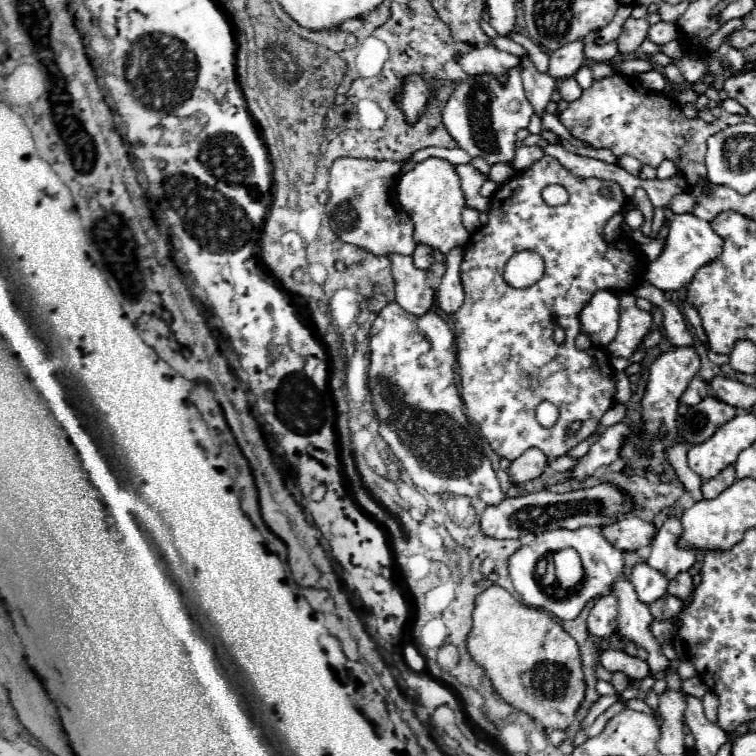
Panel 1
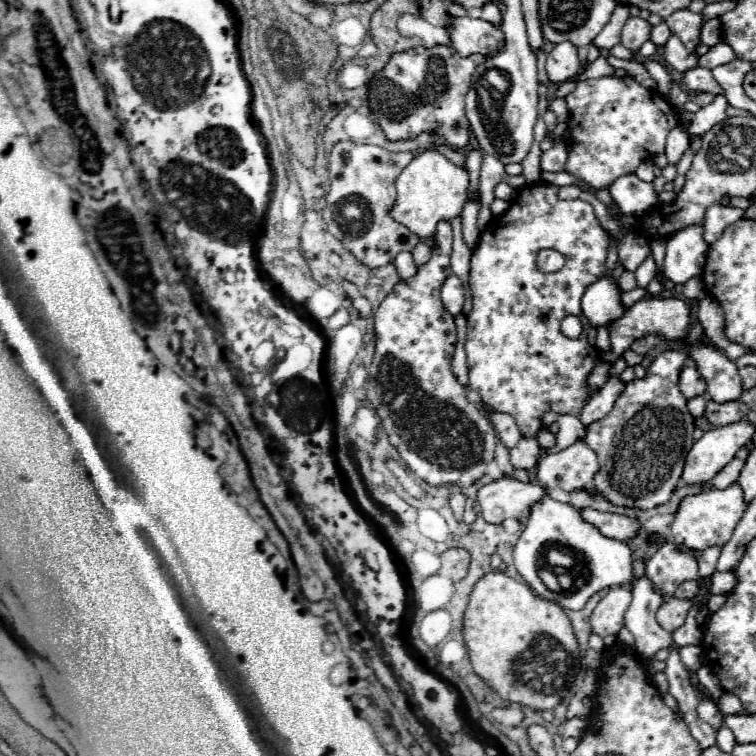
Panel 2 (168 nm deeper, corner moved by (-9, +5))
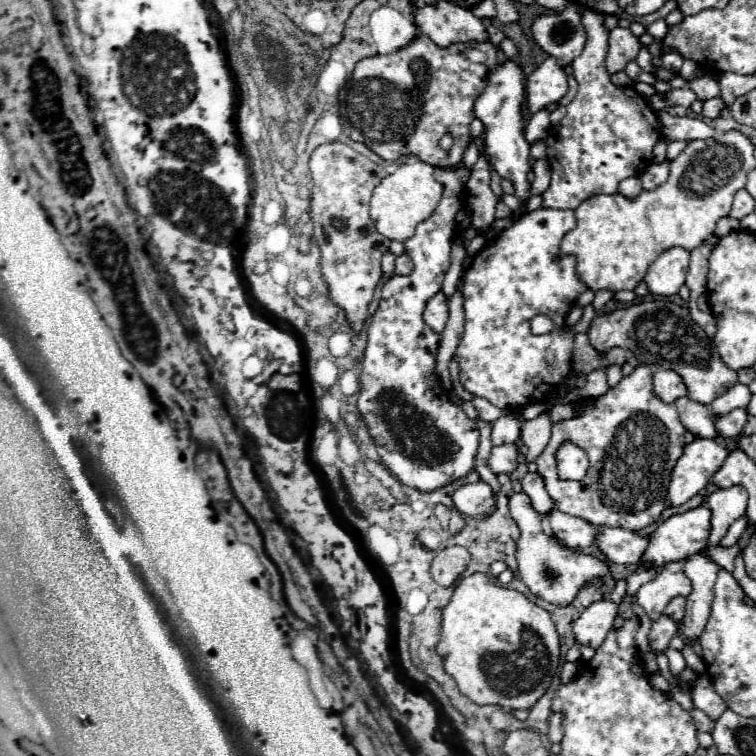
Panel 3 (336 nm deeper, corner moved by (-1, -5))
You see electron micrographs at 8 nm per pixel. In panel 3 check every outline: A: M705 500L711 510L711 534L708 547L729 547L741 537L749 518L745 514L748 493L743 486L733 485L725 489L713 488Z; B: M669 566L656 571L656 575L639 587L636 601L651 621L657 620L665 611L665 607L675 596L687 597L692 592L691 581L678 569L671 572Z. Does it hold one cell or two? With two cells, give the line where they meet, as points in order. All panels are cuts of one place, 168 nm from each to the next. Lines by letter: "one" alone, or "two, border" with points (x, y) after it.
A: two, border (744, 514), (739, 516), (726, 529), (718, 542), (719, 544)
B: one

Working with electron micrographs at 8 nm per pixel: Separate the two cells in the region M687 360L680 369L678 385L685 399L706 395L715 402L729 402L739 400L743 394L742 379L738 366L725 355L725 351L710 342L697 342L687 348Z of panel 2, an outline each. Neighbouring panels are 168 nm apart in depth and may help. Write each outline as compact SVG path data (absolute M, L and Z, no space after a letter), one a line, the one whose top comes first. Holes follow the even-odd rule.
M699 341L687 348L686 353L706 383L705 393L710 400L720 403L739 400L744 392L741 375L724 350L710 342Z
M690 358L685 360L683 369L680 369L678 385L685 399L706 395L706 383L704 383L703 378L699 375L696 364Z

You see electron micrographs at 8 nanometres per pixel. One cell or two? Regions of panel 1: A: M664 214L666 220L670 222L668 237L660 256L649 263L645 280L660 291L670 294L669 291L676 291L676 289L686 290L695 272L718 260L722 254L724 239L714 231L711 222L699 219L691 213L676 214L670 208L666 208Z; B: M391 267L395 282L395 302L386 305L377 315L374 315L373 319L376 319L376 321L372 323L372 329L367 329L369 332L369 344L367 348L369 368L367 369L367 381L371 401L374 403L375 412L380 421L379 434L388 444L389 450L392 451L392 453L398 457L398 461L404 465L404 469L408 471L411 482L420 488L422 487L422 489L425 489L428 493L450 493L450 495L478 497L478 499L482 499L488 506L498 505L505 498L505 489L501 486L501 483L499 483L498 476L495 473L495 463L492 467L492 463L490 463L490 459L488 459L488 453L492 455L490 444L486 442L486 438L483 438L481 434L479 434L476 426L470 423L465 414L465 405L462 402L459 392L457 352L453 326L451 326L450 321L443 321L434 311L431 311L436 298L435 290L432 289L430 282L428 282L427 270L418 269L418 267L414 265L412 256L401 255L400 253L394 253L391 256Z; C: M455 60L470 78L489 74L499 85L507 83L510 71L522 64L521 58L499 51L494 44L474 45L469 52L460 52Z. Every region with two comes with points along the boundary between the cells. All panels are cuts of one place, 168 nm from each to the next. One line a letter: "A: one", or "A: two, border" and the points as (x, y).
A: one
B: two, border (395, 302), (411, 314), (418, 316), (430, 311)
C: one

